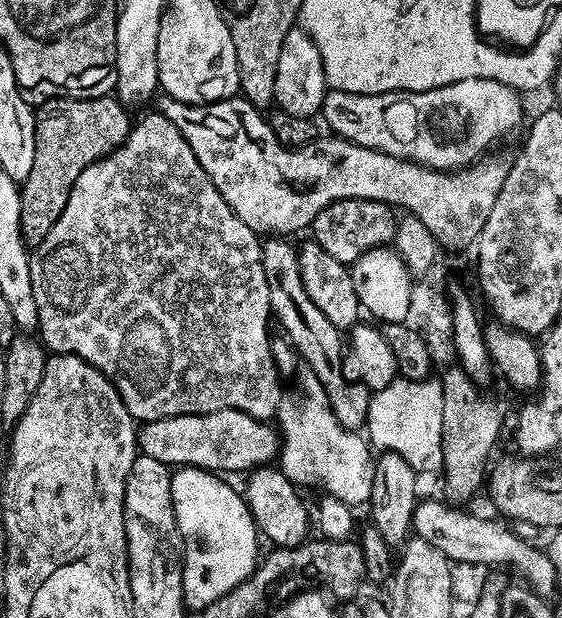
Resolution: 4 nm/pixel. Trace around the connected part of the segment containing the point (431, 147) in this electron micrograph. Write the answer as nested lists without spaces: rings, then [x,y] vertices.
[[[468,79],[461,81],[455,85],[448,87],[440,87],[433,89],[427,93],[408,93],[405,95],[387,95],[384,97],[377,97],[376,95],[352,95],[351,93],[339,93],[337,91],[330,91],[326,94],[326,102],[322,105],[320,114],[321,120],[326,120],[326,125],[331,129],[335,138],[343,141],[351,141],[353,145],[359,145],[365,149],[374,149],[378,153],[383,153],[389,157],[395,157],[401,161],[413,161],[415,165],[424,165],[428,169],[436,169],[439,173],[453,173],[460,169],[468,169],[473,165],[479,164],[483,160],[482,157],[489,151],[493,145],[501,143],[505,137],[510,137],[522,125],[522,101],[518,90],[509,89],[506,85],[501,85],[495,81],[485,81],[484,79]]]

